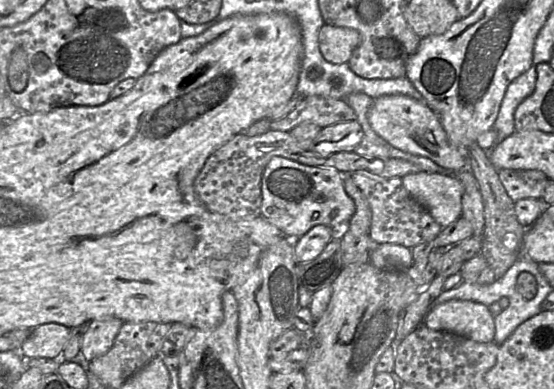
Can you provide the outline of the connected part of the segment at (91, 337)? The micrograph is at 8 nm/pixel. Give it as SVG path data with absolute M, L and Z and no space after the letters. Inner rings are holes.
M114 317L101 318L89 322L81 344L81 362L89 363L105 354L113 346L123 324L122 320Z

